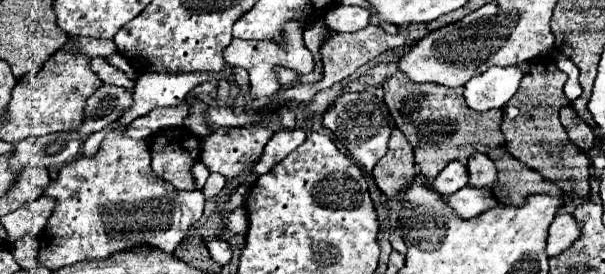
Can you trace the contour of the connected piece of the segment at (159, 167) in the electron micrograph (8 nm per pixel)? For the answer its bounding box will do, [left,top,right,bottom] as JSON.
[150,127,202,191]

